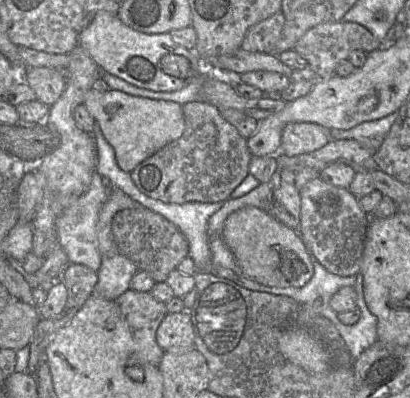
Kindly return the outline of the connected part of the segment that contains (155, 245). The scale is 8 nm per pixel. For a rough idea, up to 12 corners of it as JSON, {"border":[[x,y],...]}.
{"border":[[136,203],[118,212],[119,252],[156,283],[188,256],[182,232]]}

